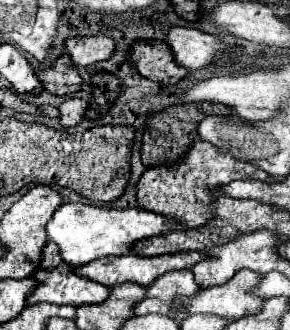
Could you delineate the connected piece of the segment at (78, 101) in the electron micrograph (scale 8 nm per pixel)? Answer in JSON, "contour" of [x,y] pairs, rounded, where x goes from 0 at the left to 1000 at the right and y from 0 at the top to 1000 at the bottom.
{"contour":[[[234,297],[200,321],[207,333],[207,376],[214,382],[262,382],[283,364],[283,345],[297,333],[303,309],[283,297]]]}

